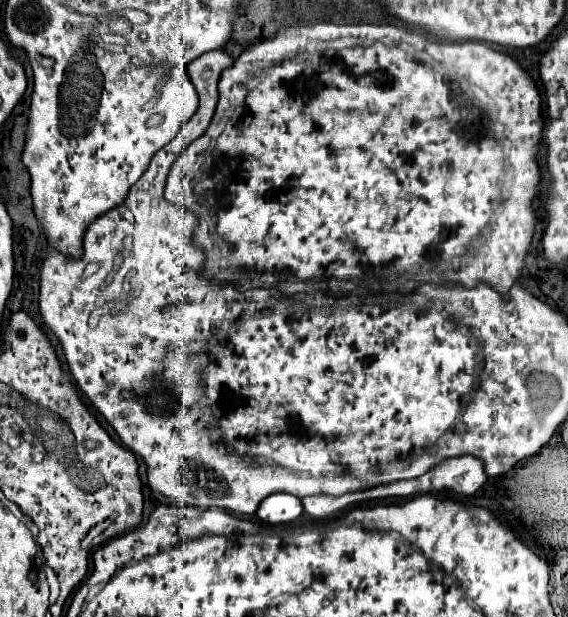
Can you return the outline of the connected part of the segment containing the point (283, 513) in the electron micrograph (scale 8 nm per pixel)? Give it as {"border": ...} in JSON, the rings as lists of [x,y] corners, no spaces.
{"border":[[[277,492],[267,496],[259,504],[257,516],[267,524],[287,524],[299,518],[301,512],[303,512],[303,504],[299,498],[285,492]]]}

